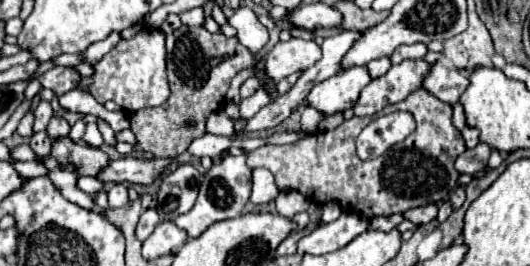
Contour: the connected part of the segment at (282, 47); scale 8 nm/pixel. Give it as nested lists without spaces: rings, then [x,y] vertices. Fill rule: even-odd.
[[[290,38],[288,42],[278,42],[266,56],[266,74],[280,82],[298,70],[310,68],[320,60],[320,56],[322,50],[314,40]]]

